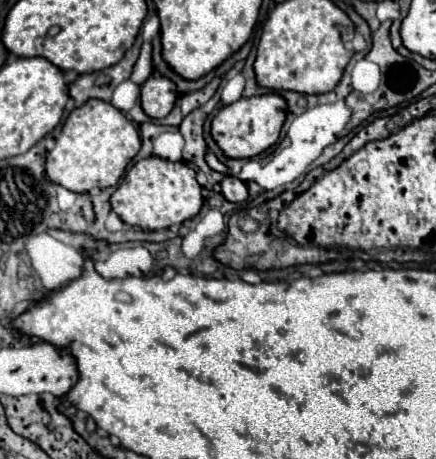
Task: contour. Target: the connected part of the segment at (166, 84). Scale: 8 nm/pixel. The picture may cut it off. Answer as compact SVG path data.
M153 74L141 84L141 108L149 118L163 118L177 100L177 88L171 80Z

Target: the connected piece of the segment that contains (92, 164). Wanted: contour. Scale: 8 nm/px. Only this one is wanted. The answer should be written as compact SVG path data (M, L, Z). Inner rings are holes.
M87 100L81 108L69 112L55 148L47 154L47 178L71 192L89 192L91 188L115 186L127 164L139 152L139 130L121 110L103 100Z

